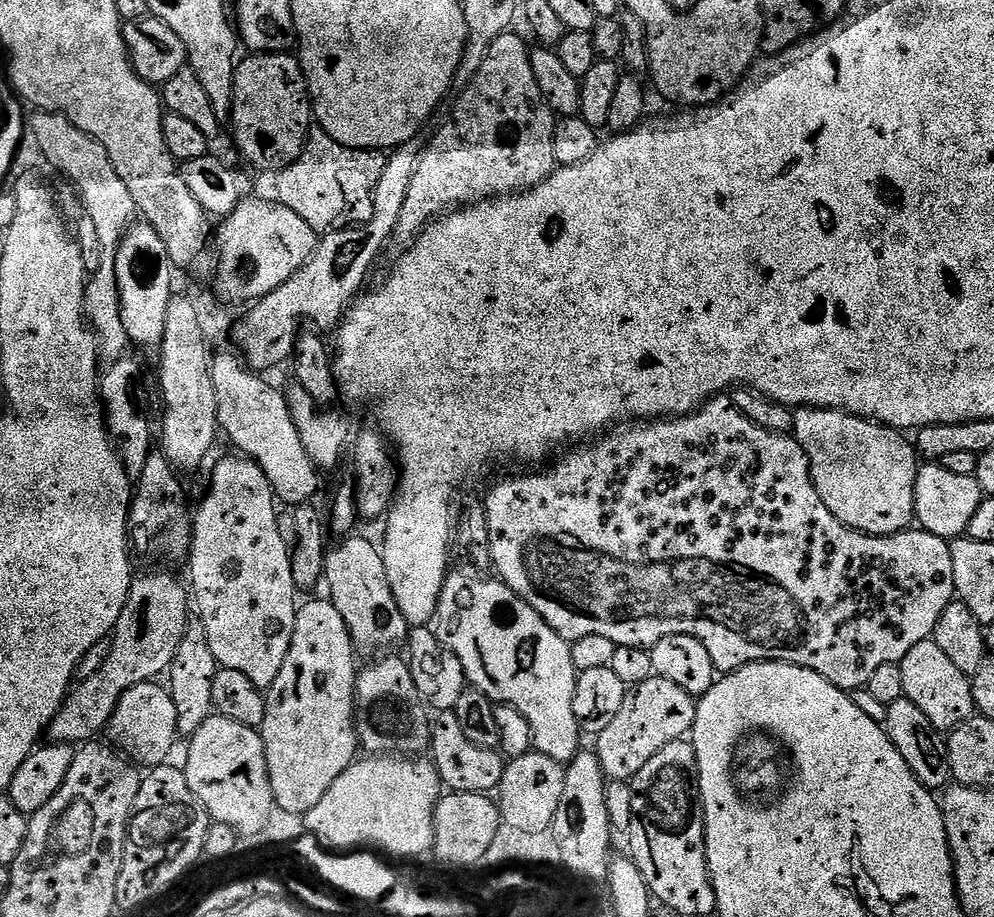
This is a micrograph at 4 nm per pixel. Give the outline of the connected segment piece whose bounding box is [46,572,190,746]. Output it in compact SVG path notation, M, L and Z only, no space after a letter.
M148 572L145 576L137 575L132 581L132 589L128 595L126 606L122 606L122 614L118 618L116 627L112 629L109 646L109 656L105 658L104 664L97 672L75 685L69 691L68 697L64 699L64 704L53 717L46 732L55 743L67 744L69 746L79 746L105 731L126 690L130 690L139 684L147 684L163 677L167 673L168 667L174 662L174 654L178 654L178 645L190 623L190 592L184 588L168 572Z

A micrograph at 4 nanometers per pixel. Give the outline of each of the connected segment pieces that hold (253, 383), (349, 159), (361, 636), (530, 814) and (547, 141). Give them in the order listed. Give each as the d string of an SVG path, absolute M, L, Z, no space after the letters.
M220 352L217 356L215 353L208 366L219 429L223 435L225 432L241 455L255 461L263 470L273 495L282 504L299 506L309 503L318 488L320 474L300 442L289 412L289 397L283 396L274 385L267 384L263 375L245 367L241 357L232 352Z
M313 126L308 131L308 143L304 145L302 154L293 164L275 173L275 203L294 210L294 214L298 214L298 218L302 218L302 222L306 222L306 226L310 226L318 234L365 224L374 214L372 192L378 186L378 178L382 178L385 159L383 151L347 148L334 142L334 138L330 138L330 134L326 134L323 128Z
M356 535L341 539L337 548L327 549L324 557L324 580L329 592L327 595L338 614L342 614L342 622L346 622L353 645L361 649L388 650L391 649L388 648L391 644L396 644L399 640L400 643L407 641L410 625L402 610L398 610L398 602L394 602L394 594L386 578L383 551Z
M531 751L525 756L509 759L504 765L498 789L501 821L526 833L551 829L558 802L562 802L565 765L546 758L541 752Z
M509 30L504 32L498 38L494 38L494 46L490 46L490 54L486 54L486 62L482 62L482 70L478 70L478 74L468 83L467 88L463 89L459 93L460 97L456 100L456 105L452 108L452 117L449 118L448 121L445 122L444 125L440 128L440 133L437 134L436 137L433 138L429 144L425 143L423 145L422 151L420 153L420 157L416 159L416 169L414 170L414 176L410 178L410 188L406 190L406 198L402 202L402 212L398 214L398 222L396 223L396 230L394 233L395 239L398 241L404 240L403 242L411 242L416 239L417 236L420 235L420 231L424 229L428 224L432 223L433 220L437 219L441 214L447 214L457 206L463 206L465 204L474 204L478 200L491 200L494 196L507 196L513 192L522 192L525 188L532 188L538 182L542 182L551 172L556 171L558 165L556 163L556 159L554 158L554 130L556 129L556 121L557 117L552 112L550 106L547 102L542 98L542 90L538 90L538 78L534 78L534 66L532 65L532 53L530 51L530 44L527 44L526 41L523 40L522 37L516 33L516 30Z

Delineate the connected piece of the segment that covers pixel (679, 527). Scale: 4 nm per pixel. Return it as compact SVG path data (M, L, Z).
M717 394L701 408L686 416L661 418L651 422L617 423L597 440L600 440L597 444L584 442L581 443L584 444L581 448L566 453L549 472L540 472L537 476L512 476L509 480L494 485L489 490L488 497L483 497L482 500L484 513L488 515L488 525L490 526L491 567L496 568L495 575L503 580L506 586L510 586L510 590L518 593L564 640L571 642L578 638L586 638L586 634L602 634L602 638L610 638L610 642L614 642L618 646L634 646L650 650L667 636L689 636L698 638L698 642L702 642L702 646L706 646L706 650L710 650L710 658L714 662L717 673L727 674L747 664L757 664L763 660L781 660L787 664L814 670L818 674L822 674L822 678L826 678L826 682L834 682L834 686L838 686L843 692L852 694L855 693L855 688L863 689L867 685L870 674L874 674L874 670L878 670L878 666L899 664L906 658L906 654L910 654L910 650L914 650L914 646L918 646L918 642L929 639L934 626L938 626L938 618L942 618L942 610L946 610L946 606L950 606L956 596L954 558L949 541L923 530L915 530L916 532L905 530L896 532L892 536L868 536L865 532L848 528L842 522L838 522L838 518L834 518L834 514L830 514L830 510L826 510L826 502L822 502L822 498L818 498L818 490L812 485L810 462L806 458L802 446L796 441L795 435L762 430L762 426L758 426L753 420L741 414L738 406L734 406L731 395Z

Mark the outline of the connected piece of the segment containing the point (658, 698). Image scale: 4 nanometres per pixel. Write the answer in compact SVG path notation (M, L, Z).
M652 675L649 680L635 685L629 691L622 710L606 730L602 730L594 740L594 751L608 780L631 781L633 776L666 746L675 740L683 740L691 733L696 717L696 700L682 686L666 682L666 678Z

